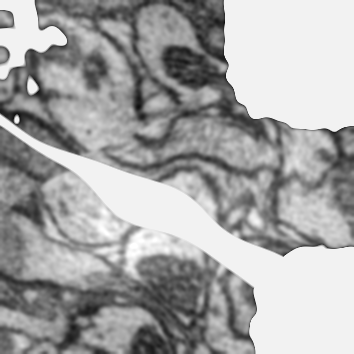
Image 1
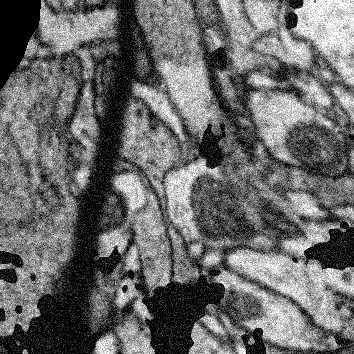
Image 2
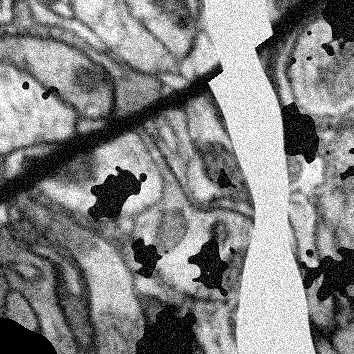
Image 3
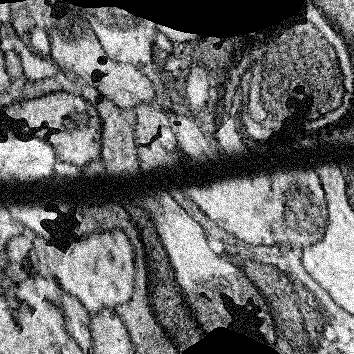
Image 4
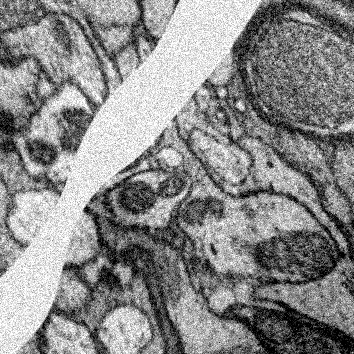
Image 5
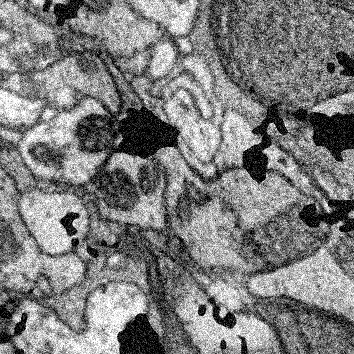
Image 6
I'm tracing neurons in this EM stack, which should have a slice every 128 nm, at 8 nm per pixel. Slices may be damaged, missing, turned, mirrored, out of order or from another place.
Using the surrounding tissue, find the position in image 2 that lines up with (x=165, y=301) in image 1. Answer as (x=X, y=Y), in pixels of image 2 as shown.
(x=243, y=201)

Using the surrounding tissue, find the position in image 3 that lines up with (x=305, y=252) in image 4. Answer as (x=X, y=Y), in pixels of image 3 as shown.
(x=219, y=302)

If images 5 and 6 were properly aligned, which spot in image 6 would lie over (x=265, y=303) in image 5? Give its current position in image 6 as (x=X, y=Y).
(x=270, y=295)

